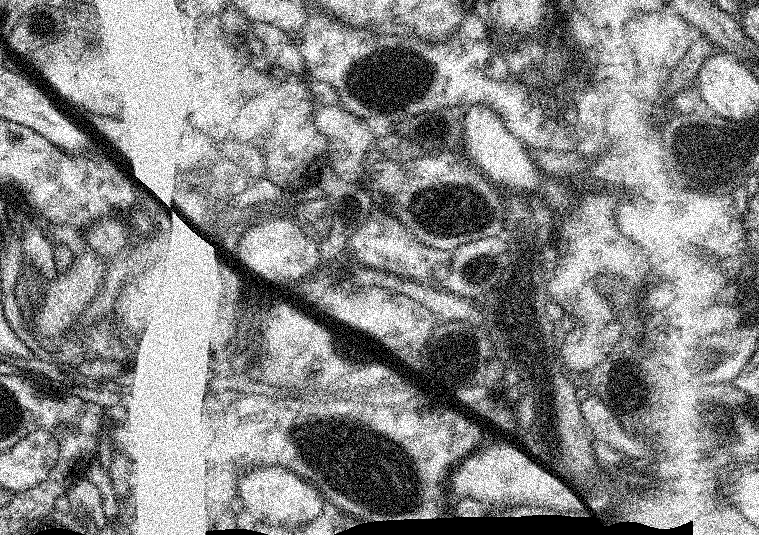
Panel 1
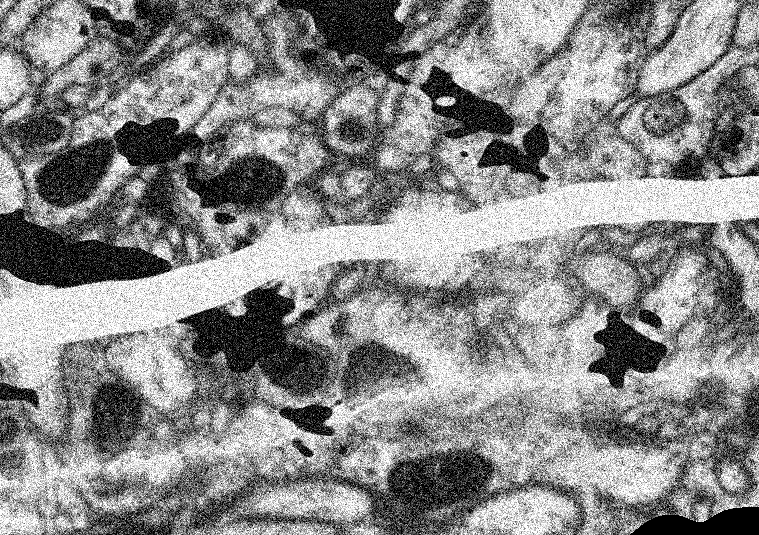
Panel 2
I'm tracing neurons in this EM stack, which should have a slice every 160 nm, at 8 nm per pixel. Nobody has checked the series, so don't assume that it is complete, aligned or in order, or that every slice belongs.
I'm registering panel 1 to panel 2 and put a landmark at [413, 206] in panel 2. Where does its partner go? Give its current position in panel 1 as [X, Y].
[295, 235]

